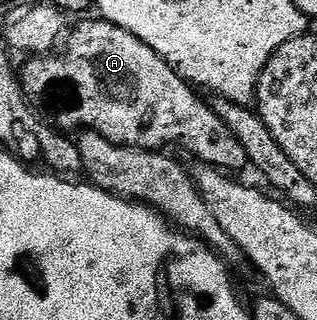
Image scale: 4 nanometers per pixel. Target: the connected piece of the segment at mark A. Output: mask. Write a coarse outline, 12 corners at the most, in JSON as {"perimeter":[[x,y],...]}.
{"perimeter":[[81,19],[22,68],[57,129],[249,167],[211,103],[146,42]]}

